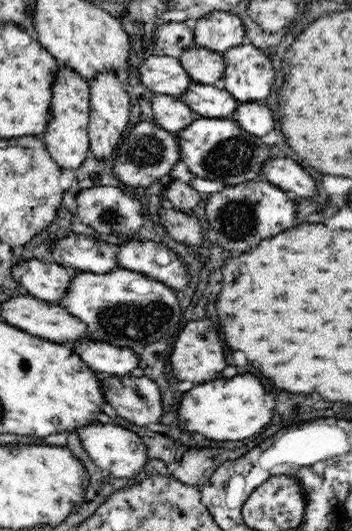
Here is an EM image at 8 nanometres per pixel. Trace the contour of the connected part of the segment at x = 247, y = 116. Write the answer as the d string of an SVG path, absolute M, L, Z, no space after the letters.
M255 102L239 103L231 118L247 133L257 137L265 137L267 133L271 133L277 123L273 111L267 105L257 105Z

